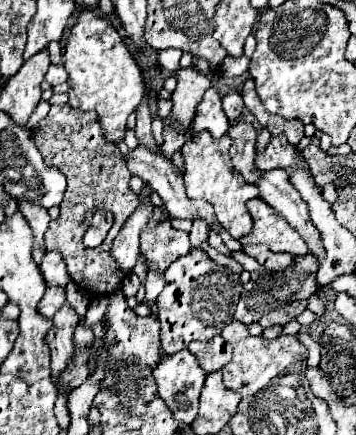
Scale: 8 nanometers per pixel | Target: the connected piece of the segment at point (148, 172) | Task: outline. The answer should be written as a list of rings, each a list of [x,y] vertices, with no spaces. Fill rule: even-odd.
[[[135,148],[133,152],[129,152],[129,158],[127,158],[127,168],[131,170],[131,174],[139,176],[145,184],[149,184],[159,196],[161,200],[165,202],[165,208],[169,212],[171,218],[199,218],[199,220],[205,220],[209,224],[209,230],[211,232],[217,232],[221,234],[221,224],[217,222],[215,214],[213,214],[213,208],[209,204],[205,204],[203,200],[191,200],[185,196],[185,186],[183,186],[183,174],[177,172],[171,164],[171,160],[167,158],[161,158],[161,154],[153,154],[145,148]]]

